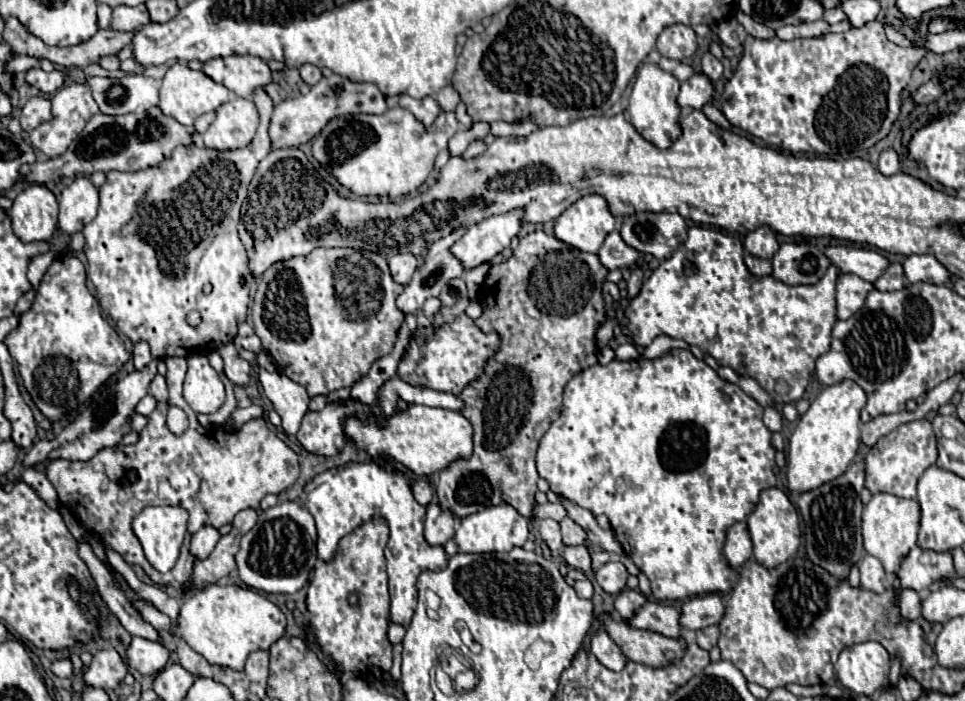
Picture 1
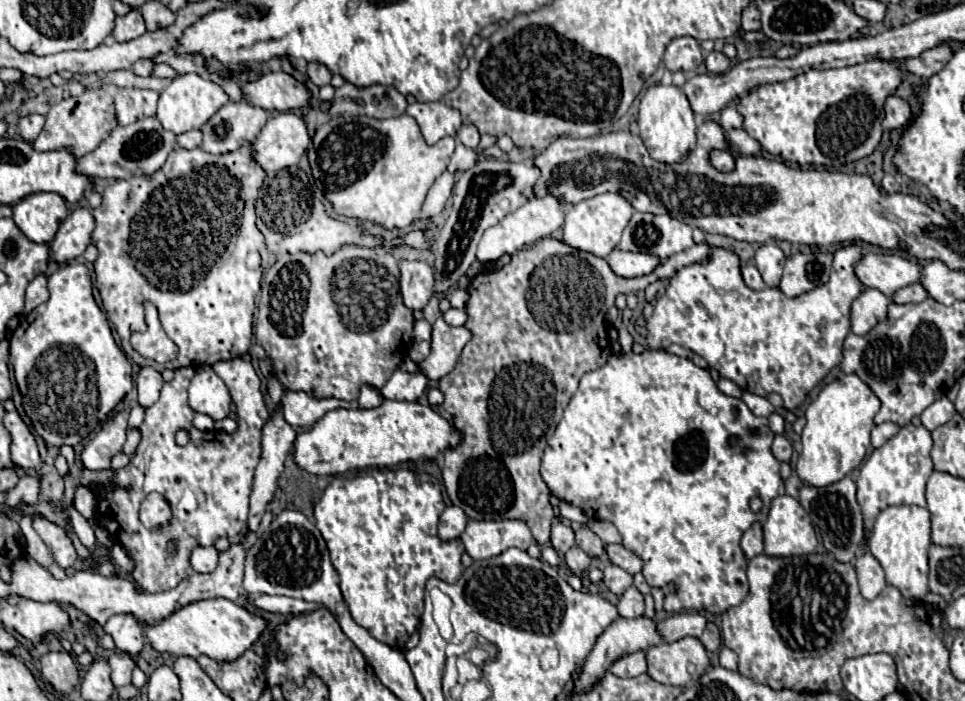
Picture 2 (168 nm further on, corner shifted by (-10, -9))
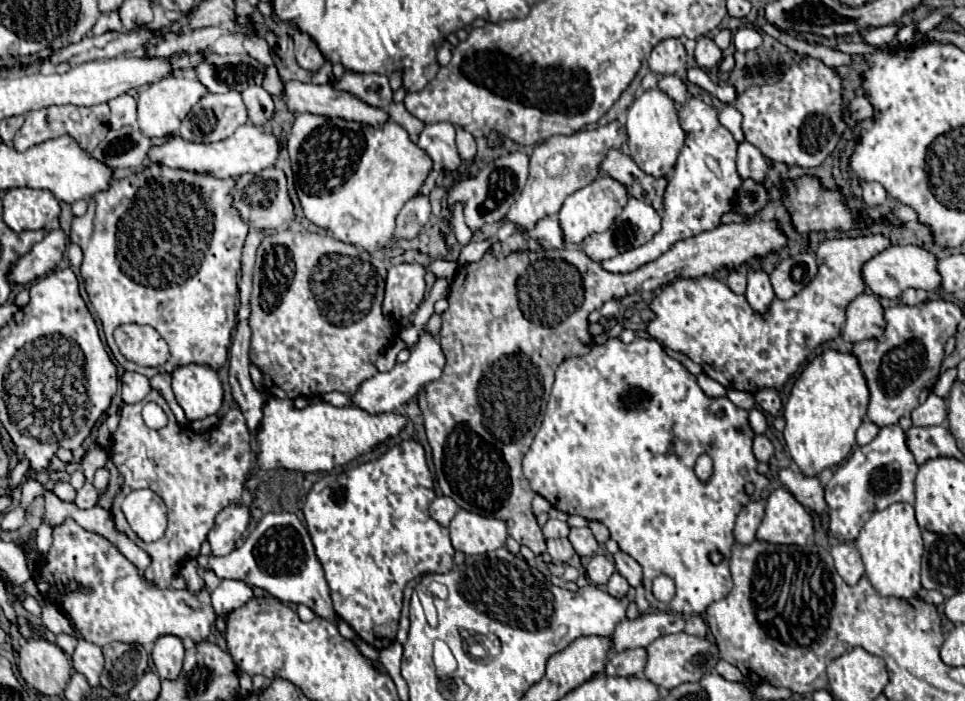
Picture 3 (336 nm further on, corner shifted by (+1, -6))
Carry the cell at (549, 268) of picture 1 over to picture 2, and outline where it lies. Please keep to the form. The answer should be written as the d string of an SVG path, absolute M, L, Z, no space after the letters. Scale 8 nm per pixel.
M546 236L526 250L516 252L510 264L472 278L466 306L470 316L466 328L470 328L472 340L464 346L456 368L440 378L444 404L438 412L462 432L460 446L444 452L442 476L452 504L462 508L472 520L520 518L528 524L536 542L546 544L550 540L554 512L550 490L540 476L540 460L550 434L554 434L564 408L578 388L582 374L602 368L610 356L610 340L604 322L608 308L614 306L616 294L644 290L658 278L670 278L680 270L680 266L704 262L708 250L708 244L696 244L692 250L668 258L668 262L660 264L652 274L628 280L616 276L604 258L580 252L552 236Z

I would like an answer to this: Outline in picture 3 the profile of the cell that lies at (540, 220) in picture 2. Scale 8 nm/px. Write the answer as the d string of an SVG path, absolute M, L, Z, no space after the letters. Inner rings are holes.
M611 121L607 125L601 125L597 129L591 131L579 131L575 135L555 135L547 141L543 141L541 145L535 147L533 155L531 155L531 163L529 163L529 181L523 187L517 203L509 209L505 221L515 221L521 223L523 227L533 227L533 223L537 223L537 219L543 219L545 215L557 215L563 201L575 193L577 189L589 185L591 181L595 181L599 177L599 165L603 163L603 159L607 157L609 149L621 149L627 143L627 135L621 129L619 121ZM557 153L565 155L565 167L559 173L561 177L551 177L545 171L545 163L555 157Z

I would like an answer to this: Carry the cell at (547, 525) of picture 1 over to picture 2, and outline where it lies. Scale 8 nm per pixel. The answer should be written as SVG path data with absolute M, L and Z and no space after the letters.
M554 522L552 524L552 546L560 556L566 554L574 546L574 530L566 524Z

